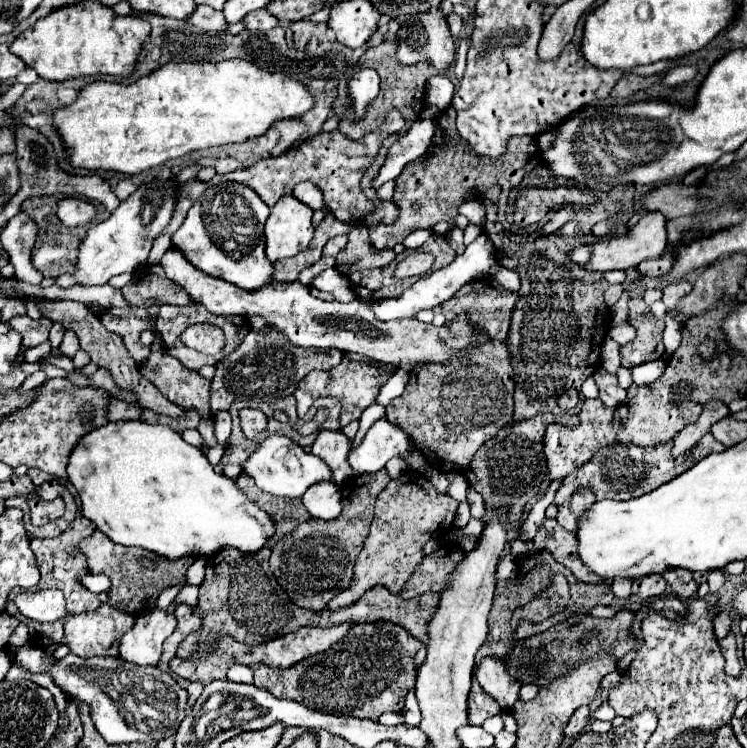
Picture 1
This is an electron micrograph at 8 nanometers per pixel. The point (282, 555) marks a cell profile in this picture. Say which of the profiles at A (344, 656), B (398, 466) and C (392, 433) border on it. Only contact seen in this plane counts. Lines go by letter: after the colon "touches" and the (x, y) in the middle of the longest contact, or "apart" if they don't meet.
A: apart
B: touches (388, 473)
C: touches (369, 473)

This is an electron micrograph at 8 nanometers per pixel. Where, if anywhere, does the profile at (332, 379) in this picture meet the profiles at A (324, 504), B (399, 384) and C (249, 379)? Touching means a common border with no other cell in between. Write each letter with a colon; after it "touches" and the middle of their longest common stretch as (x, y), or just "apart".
A: apart
B: touches (383, 384)
C: touches (320, 370)

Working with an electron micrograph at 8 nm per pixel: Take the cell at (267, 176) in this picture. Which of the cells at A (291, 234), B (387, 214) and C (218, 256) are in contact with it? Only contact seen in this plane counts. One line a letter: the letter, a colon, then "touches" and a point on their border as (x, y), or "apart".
A: touches (279, 198)
B: touches (369, 213)
C: touches (244, 184)

